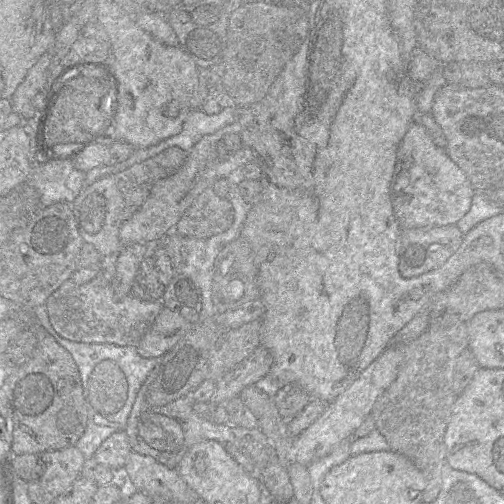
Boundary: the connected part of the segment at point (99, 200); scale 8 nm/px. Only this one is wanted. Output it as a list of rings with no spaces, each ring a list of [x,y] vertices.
[[[170,147],[126,170],[107,175],[84,186],[71,204],[79,233],[84,242],[92,244],[102,257],[120,253],[123,247],[119,238],[121,226],[145,203],[151,189],[157,182],[167,178],[182,167],[187,159],[187,154],[179,147]]]

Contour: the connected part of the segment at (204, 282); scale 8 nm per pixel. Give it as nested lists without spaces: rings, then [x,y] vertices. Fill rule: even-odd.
[[[227,178],[229,179],[229,193],[228,200],[231,202],[235,216],[232,225],[224,232],[214,235],[210,238],[200,239],[184,237],[182,246],[183,261],[178,266],[178,274],[184,274],[188,276],[196,285],[201,296],[201,308],[198,316],[197,322],[202,322],[208,318],[214,318],[218,313],[212,302],[211,287],[212,287],[212,277],[213,268],[215,260],[220,253],[220,251],[229,243],[239,238],[241,231],[243,229],[244,222],[246,220],[247,214],[252,208],[252,205],[247,203],[238,188],[239,180],[238,178]]]

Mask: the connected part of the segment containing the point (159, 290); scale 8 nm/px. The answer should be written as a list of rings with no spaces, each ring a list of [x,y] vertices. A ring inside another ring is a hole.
[[[153,253],[147,255],[140,264],[132,284],[131,294],[143,301],[161,301],[166,286],[161,282]]]

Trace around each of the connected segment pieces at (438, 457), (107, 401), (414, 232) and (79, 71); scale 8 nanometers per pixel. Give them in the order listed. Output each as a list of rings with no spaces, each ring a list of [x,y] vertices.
[[[458,322],[446,328],[428,328],[405,346],[405,358],[394,382],[376,400],[371,416],[375,428],[385,437],[391,450],[410,459],[423,473],[426,487],[422,501],[434,501],[442,486],[442,467],[446,463],[444,435],[453,405],[458,395],[453,388],[454,369],[461,352],[468,348],[467,322]]]
[[[46,304],[33,308],[33,314],[39,324],[71,354],[78,367],[88,419],[86,429],[75,446],[86,459],[92,458],[109,436],[125,430],[140,387],[153,368],[161,363],[162,357],[143,358],[138,354],[136,347],[71,341],[55,331]]]
[[[456,224],[400,229],[400,275],[416,277],[442,266],[460,246],[463,237]]]
[[[81,66],[68,71],[60,80],[61,90],[45,123],[45,141],[55,156],[72,158],[81,145],[94,139],[112,123],[117,109],[117,81],[106,66]]]

